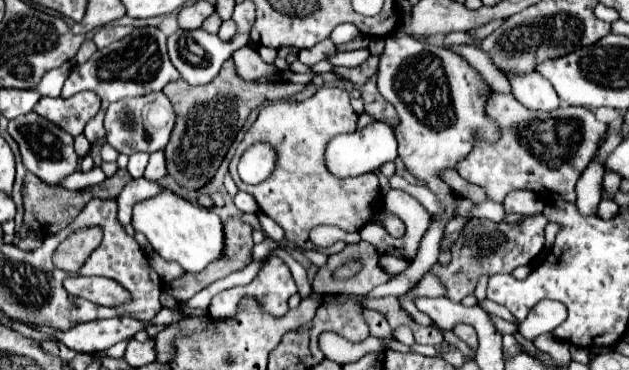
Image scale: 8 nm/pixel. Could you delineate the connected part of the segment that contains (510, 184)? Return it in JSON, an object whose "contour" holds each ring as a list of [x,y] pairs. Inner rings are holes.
{"contour":[[[491,90],[485,102],[485,116],[497,122],[501,138],[497,142],[475,142],[473,150],[455,166],[461,178],[481,186],[493,202],[503,202],[511,190],[531,190],[541,198],[545,196],[545,200],[551,198],[551,202],[575,202],[575,184],[607,130],[607,124],[599,122],[595,112],[581,106],[559,106],[553,112],[529,110],[511,94]],[[519,134],[525,134],[525,144],[519,142]]]}

